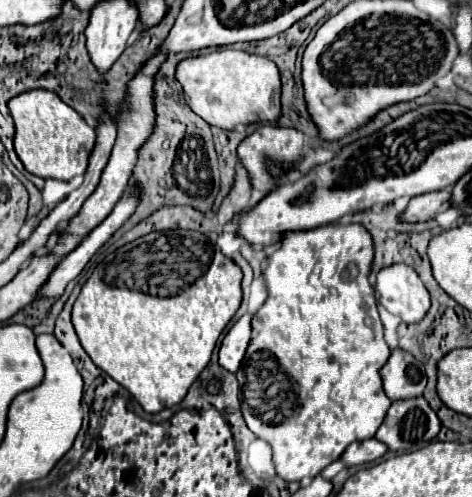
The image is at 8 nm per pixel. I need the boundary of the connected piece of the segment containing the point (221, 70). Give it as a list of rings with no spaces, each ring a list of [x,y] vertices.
[[[218,49],[182,59],[176,65],[176,79],[182,85],[188,107],[214,127],[232,129],[238,123],[272,123],[276,115],[280,115],[280,77],[276,65],[268,57],[238,49]]]

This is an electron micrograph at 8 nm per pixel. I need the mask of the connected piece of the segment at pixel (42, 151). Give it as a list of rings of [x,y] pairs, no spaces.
[[[26,91],[8,103],[10,115],[16,125],[14,149],[24,163],[26,171],[42,179],[70,181],[86,173],[88,157],[94,149],[96,131],[56,93],[52,91]]]

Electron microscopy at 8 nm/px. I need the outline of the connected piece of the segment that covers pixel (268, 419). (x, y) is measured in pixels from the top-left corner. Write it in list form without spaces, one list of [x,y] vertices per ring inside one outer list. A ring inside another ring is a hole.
[[[336,223],[336,225],[316,227],[310,231],[286,231],[286,233],[282,233],[280,245],[282,247],[276,249],[266,259],[266,267],[264,267],[262,275],[264,275],[268,297],[266,297],[264,305],[252,317],[252,339],[250,339],[250,345],[246,349],[246,355],[242,359],[242,365],[240,365],[240,371],[236,373],[236,377],[240,383],[242,415],[246,419],[248,429],[256,437],[270,443],[272,453],[274,453],[276,473],[284,481],[300,481],[304,477],[316,477],[326,465],[336,461],[352,441],[364,441],[364,439],[370,439],[376,435],[378,427],[382,425],[382,421],[386,417],[388,407],[392,405],[392,401],[386,397],[386,393],[382,389],[382,377],[380,377],[380,369],[386,365],[386,361],[390,357],[390,349],[384,341],[384,327],[382,327],[376,299],[374,299],[370,281],[368,281],[370,263],[374,259],[374,243],[372,243],[372,235],[368,233],[368,229],[364,225],[360,225],[360,223],[348,223],[348,225]],[[260,353],[264,353],[266,357],[276,357],[276,359],[270,359],[276,363],[266,363],[266,359],[262,359]]]

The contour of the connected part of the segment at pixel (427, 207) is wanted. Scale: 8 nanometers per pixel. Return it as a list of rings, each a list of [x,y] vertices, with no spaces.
[[[430,191],[428,195],[418,195],[410,201],[408,209],[404,211],[404,221],[428,221],[434,219],[438,213],[446,211],[452,203],[452,191]]]

